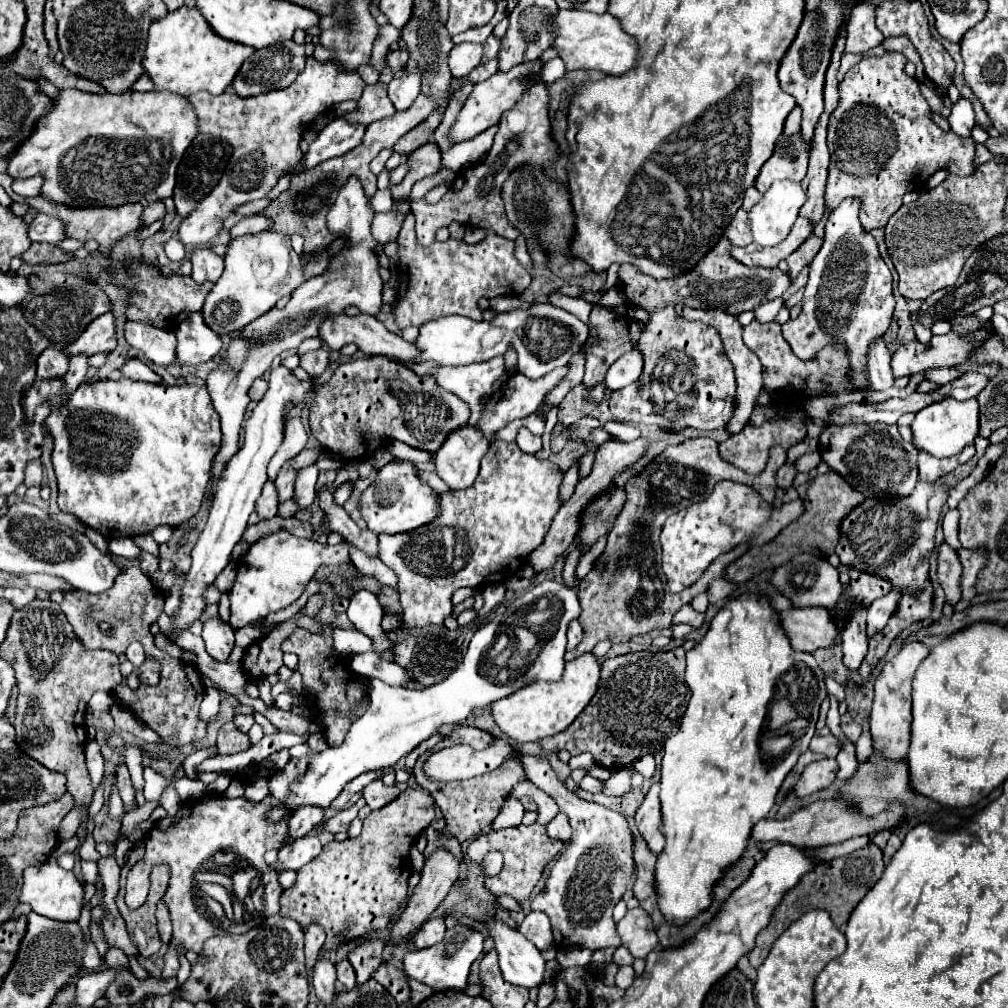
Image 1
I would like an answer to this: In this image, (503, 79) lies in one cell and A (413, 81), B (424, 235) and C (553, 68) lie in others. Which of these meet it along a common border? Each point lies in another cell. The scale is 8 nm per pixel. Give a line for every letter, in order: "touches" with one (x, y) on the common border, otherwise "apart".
A: apart
B: touches (518, 100)
C: touches (540, 72)

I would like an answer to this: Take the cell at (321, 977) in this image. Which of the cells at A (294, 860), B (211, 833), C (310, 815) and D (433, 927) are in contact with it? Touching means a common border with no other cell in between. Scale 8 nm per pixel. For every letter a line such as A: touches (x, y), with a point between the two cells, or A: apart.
A: apart
B: apart
C: apart
D: apart

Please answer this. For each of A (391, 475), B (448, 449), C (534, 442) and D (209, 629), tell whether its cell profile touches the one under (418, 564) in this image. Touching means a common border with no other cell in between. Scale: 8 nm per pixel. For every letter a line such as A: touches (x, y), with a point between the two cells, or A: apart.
A: touches (420, 526)
B: touches (478, 472)
C: touches (523, 451)
D: apart

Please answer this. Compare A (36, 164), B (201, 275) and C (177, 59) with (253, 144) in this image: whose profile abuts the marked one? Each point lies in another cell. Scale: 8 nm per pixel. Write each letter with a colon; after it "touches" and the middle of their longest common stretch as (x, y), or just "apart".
A: touches (195, 112)
B: touches (200, 245)
C: touches (210, 93)

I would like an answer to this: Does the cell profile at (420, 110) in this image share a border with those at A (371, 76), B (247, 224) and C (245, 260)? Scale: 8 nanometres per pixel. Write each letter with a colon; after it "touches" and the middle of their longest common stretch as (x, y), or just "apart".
A: apart
B: touches (267, 217)
C: touches (278, 232)

